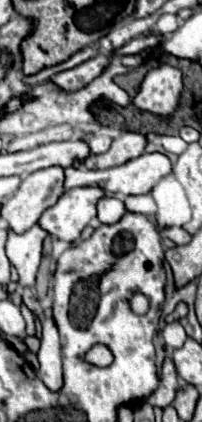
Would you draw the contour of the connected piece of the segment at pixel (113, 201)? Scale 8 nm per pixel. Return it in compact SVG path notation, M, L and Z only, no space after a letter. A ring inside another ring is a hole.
M106 195L106 197L102 197L102 199L98 201L98 219L100 219L102 223L112 225L112 223L120 221L124 213L126 213L124 203L122 203L118 197L114 197L114 195Z

